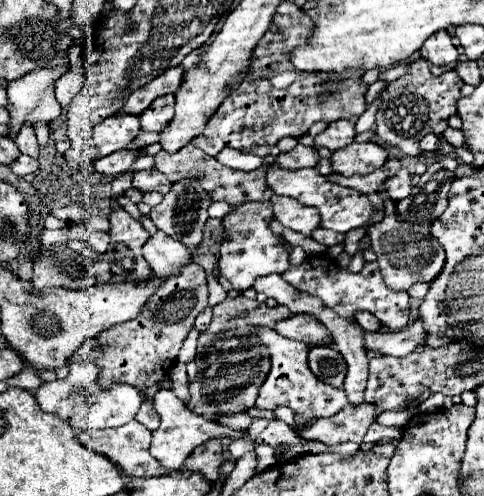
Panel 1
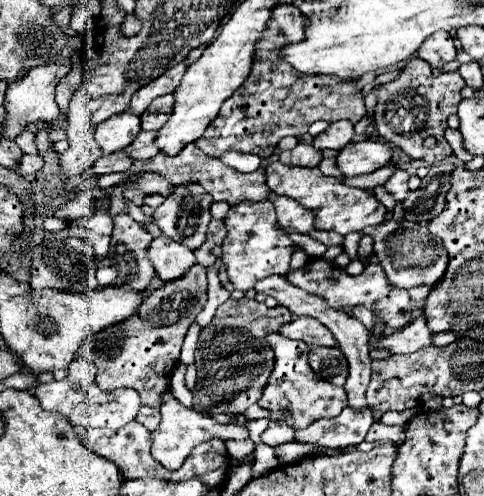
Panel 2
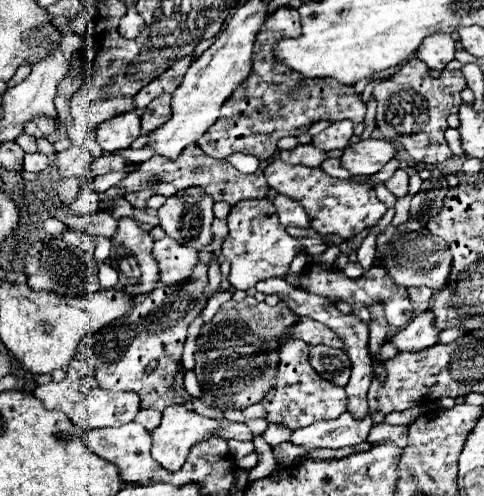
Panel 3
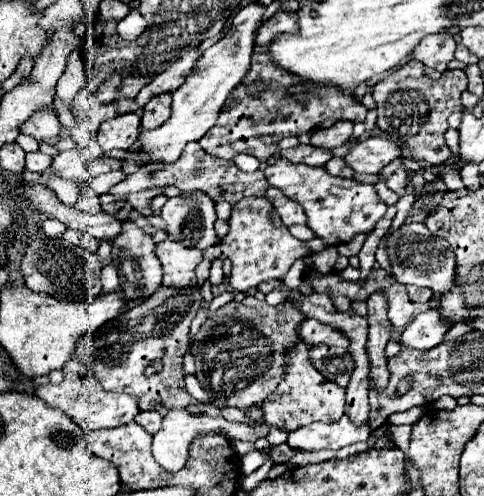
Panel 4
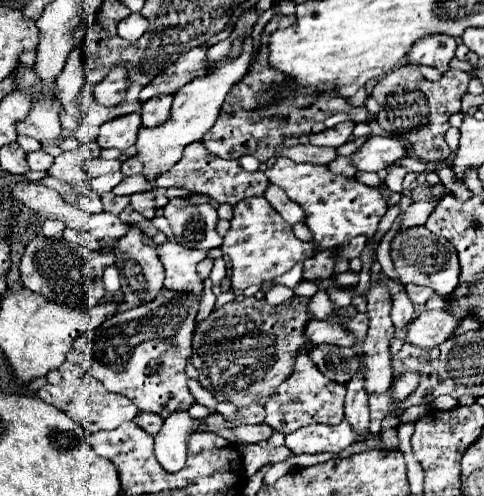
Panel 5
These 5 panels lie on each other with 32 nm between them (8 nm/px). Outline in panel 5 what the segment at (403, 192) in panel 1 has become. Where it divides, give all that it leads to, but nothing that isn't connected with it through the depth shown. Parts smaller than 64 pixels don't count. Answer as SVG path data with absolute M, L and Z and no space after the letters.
M398 166L398 168L392 168L390 172L388 172L388 176L386 176L386 186L390 188L390 190L394 190L394 192L398 192L398 194L402 194L402 182L404 182L404 176L406 176L406 168L402 168L402 166Z

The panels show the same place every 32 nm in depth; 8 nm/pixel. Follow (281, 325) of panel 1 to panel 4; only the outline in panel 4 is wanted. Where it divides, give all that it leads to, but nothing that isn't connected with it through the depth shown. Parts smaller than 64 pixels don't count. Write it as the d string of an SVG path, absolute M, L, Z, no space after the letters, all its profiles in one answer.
M302 320L302 328L298 328L298 336L300 340L304 340L308 346L314 344L328 344L328 346L344 346L348 344L348 340L344 340L344 336L340 336L334 328L328 328L326 324L320 324L316 320Z

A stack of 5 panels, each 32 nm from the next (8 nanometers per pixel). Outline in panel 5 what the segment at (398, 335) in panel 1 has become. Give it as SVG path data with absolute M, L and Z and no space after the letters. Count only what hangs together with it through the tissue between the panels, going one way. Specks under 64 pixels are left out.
M424 310L412 324L408 324L404 342L410 342L418 348L438 346L454 332L460 320L462 318L444 314L442 310Z

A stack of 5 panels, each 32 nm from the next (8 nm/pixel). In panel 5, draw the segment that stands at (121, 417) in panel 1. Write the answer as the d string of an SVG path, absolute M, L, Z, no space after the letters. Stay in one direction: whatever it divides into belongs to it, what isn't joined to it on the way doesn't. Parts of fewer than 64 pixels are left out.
M64 362L60 368L62 374L62 382L52 386L46 384L42 386L36 394L50 406L56 406L58 410L66 412L74 422L78 422L82 428L86 428L86 432L98 432L98 430L112 430L118 428L124 422L134 420L134 416L138 414L136 404L122 394L114 394L108 392L90 372L86 372L80 364L72 364L72 362Z

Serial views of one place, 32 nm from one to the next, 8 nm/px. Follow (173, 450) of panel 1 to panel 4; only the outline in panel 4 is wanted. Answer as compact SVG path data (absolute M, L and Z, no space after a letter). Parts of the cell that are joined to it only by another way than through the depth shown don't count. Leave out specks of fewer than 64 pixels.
M186 408L182 410L168 410L168 414L162 420L162 428L154 434L154 444L152 444L152 456L154 460L168 472L178 472L180 468L184 468L186 458L188 458L188 448L190 444L198 438L198 436L206 436L206 434L224 434L226 438L234 438L234 440L246 440L246 442L254 442L256 438L264 438L268 434L268 426L262 428L262 432L250 428L248 424L238 424L238 422L226 422L224 418L208 418L208 416L196 416L190 414Z

